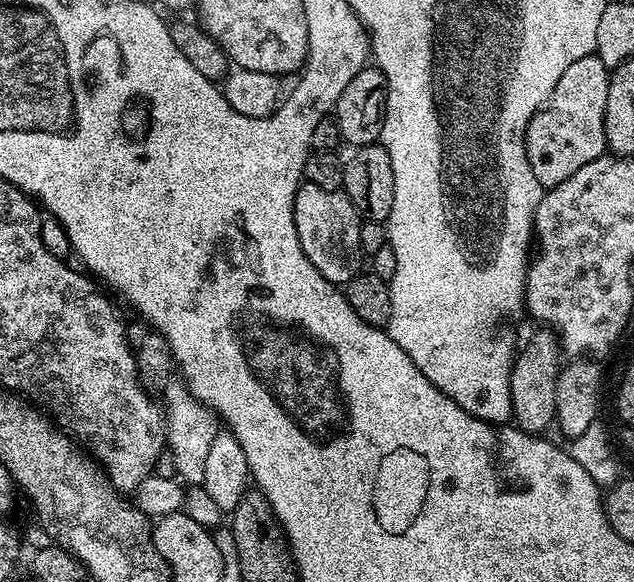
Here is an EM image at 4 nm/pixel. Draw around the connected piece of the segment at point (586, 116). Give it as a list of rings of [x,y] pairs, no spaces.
[[[596,54],[586,55],[573,61],[573,65],[569,65],[569,69],[565,69],[565,73],[561,73],[561,81],[557,81],[549,102],[529,121],[525,137],[527,160],[533,169],[533,177],[537,177],[537,181],[545,189],[561,185],[561,181],[569,181],[569,177],[573,177],[573,173],[577,173],[577,169],[581,169],[581,165],[589,165],[589,161],[599,159],[607,151],[605,100],[609,94],[610,76],[609,68],[599,60],[599,56]]]

